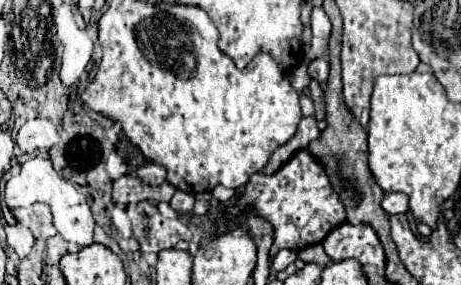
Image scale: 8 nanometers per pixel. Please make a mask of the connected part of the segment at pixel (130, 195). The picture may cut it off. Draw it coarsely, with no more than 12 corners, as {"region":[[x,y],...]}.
{"region":[[133,175],[113,181],[113,201],[171,201],[171,183],[151,187]]}

